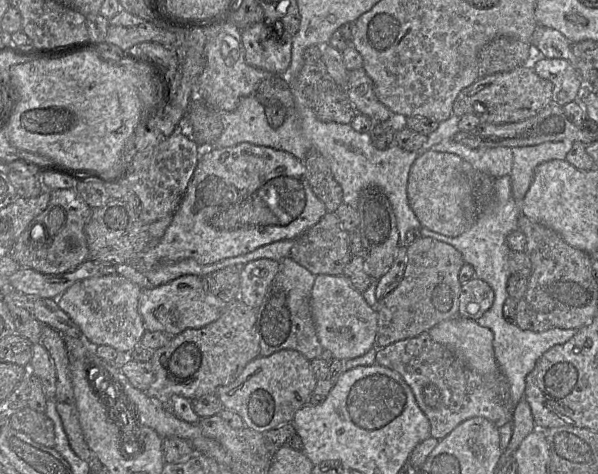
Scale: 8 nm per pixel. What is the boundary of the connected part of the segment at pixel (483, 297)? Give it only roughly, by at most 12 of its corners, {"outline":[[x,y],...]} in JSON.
{"outline":[[474,277],[461,285],[458,315],[478,320],[494,292]]}

